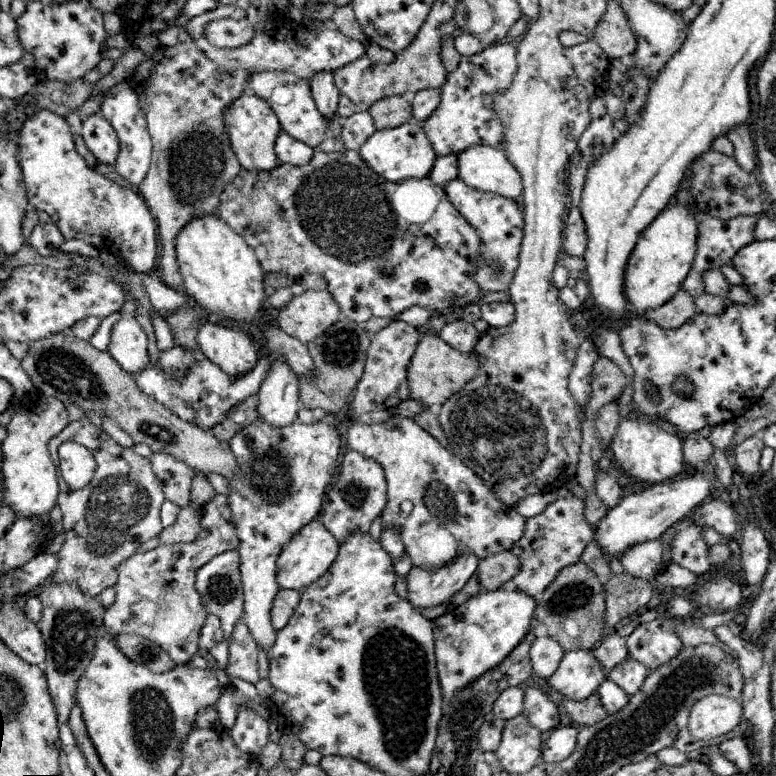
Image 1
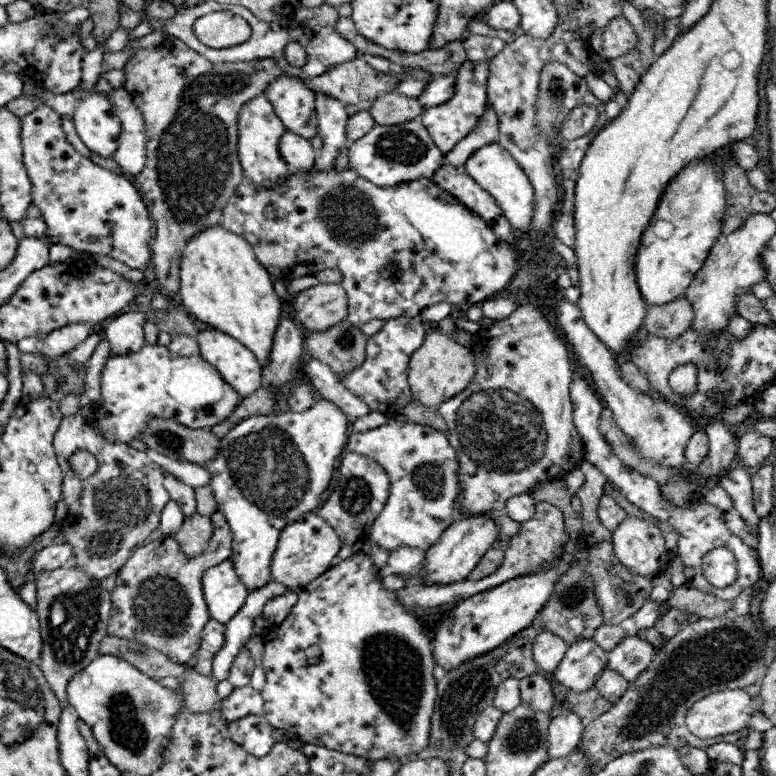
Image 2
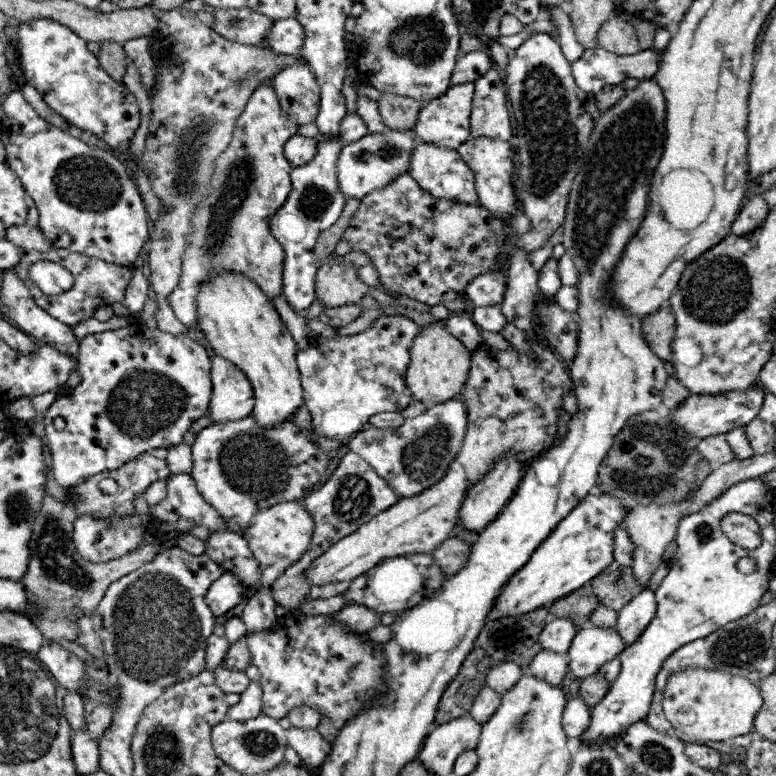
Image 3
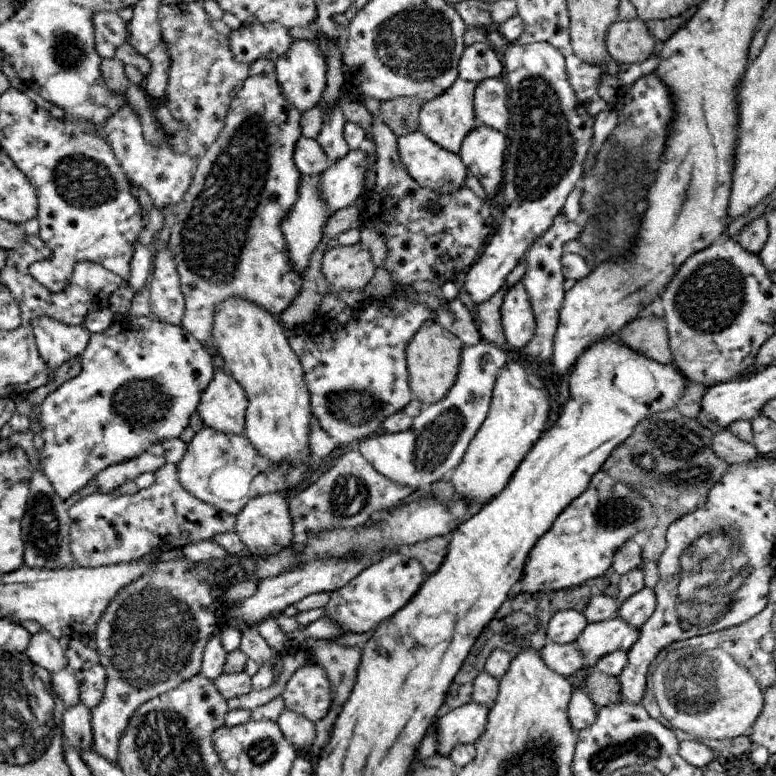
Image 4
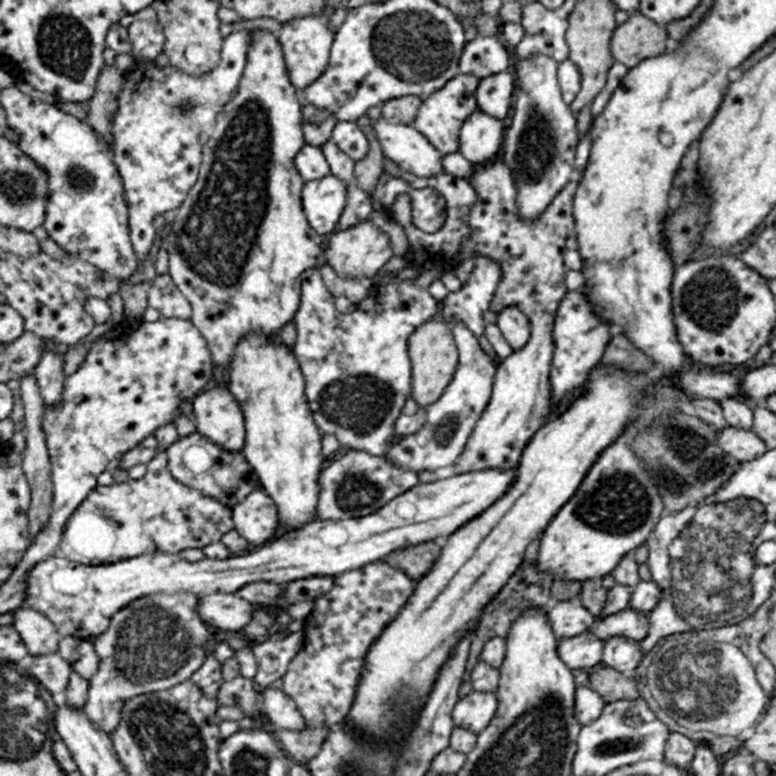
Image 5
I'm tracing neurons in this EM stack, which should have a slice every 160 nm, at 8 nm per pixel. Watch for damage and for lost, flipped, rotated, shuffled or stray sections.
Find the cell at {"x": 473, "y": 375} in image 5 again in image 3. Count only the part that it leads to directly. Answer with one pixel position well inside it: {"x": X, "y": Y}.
{"x": 413, "y": 459}

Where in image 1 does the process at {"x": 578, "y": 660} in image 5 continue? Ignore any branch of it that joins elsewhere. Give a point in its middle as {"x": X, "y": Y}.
{"x": 538, "y": 710}

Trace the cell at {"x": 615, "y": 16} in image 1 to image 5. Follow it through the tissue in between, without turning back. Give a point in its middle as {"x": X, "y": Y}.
{"x": 638, "y": 38}

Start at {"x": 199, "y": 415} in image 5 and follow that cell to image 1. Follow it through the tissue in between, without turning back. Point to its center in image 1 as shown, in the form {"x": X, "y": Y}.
{"x": 235, "y": 352}

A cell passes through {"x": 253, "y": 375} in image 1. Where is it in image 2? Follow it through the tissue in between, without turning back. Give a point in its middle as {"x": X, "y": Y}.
{"x": 155, "y": 384}

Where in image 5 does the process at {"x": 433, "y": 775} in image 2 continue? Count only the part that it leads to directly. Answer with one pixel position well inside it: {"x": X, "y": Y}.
{"x": 475, "y": 712}

